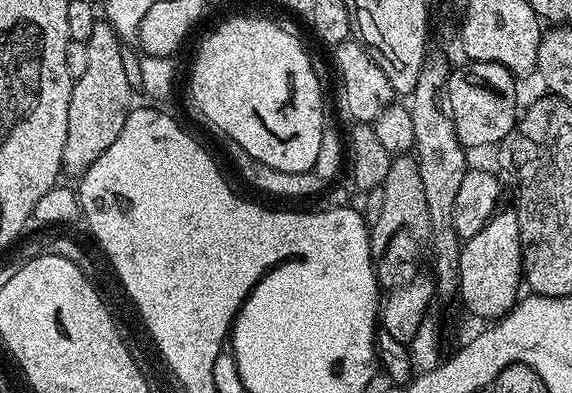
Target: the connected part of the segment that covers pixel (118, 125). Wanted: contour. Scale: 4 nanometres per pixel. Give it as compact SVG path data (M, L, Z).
M105 19L96 20L93 33L87 40L88 61L85 73L71 84L69 97L69 133L65 133L65 153L63 168L74 177L82 177L91 168L93 161L117 141L125 125L127 115L133 109L131 95L133 88L125 78L125 68L121 61L122 40L115 28Z

